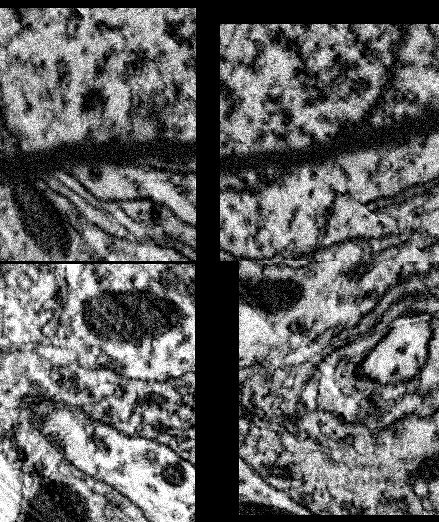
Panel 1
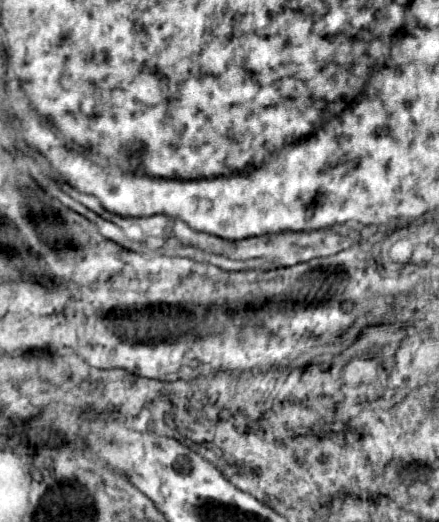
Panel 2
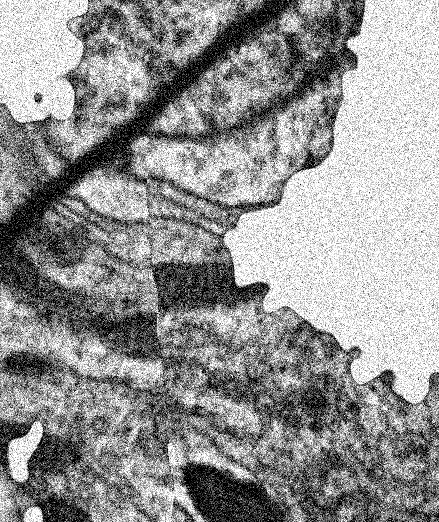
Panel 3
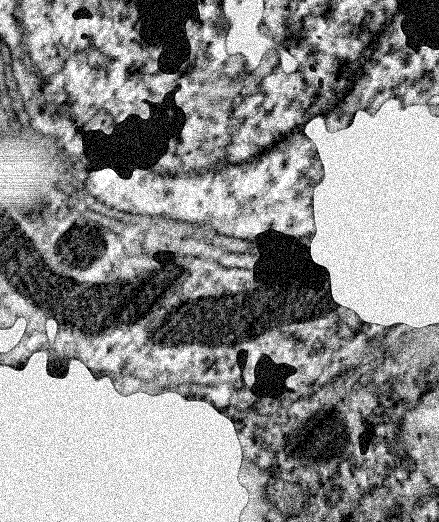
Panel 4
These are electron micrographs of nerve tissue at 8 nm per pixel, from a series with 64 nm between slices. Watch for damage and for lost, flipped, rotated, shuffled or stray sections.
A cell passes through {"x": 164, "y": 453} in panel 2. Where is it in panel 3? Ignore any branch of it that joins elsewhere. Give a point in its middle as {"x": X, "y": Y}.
{"x": 238, "y": 513}

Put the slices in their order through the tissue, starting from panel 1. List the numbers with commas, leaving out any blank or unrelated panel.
1, 2, 3, 4

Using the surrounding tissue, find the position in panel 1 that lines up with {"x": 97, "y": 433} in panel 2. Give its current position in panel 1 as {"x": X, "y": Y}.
{"x": 86, "y": 438}

